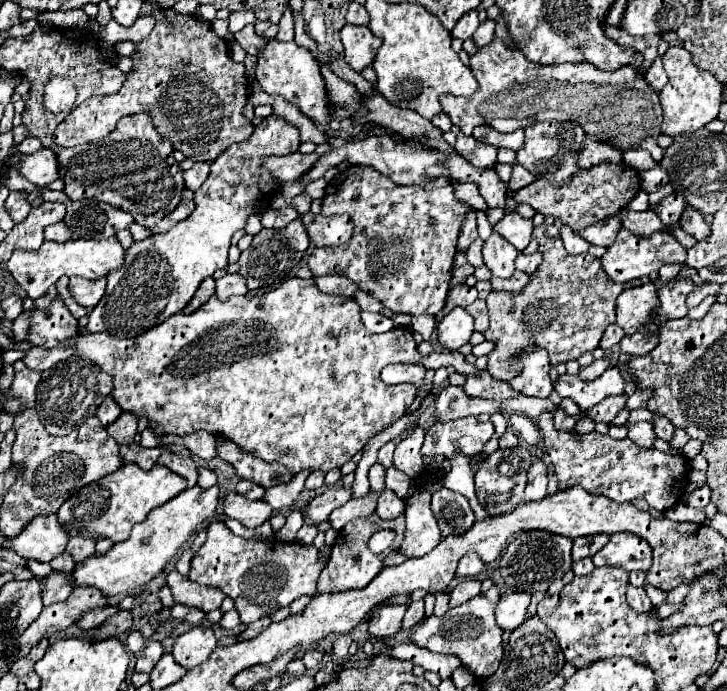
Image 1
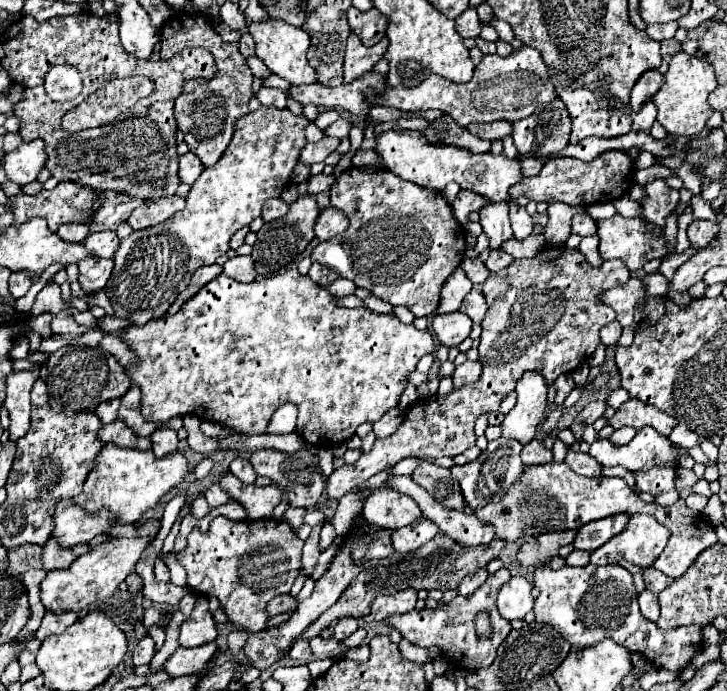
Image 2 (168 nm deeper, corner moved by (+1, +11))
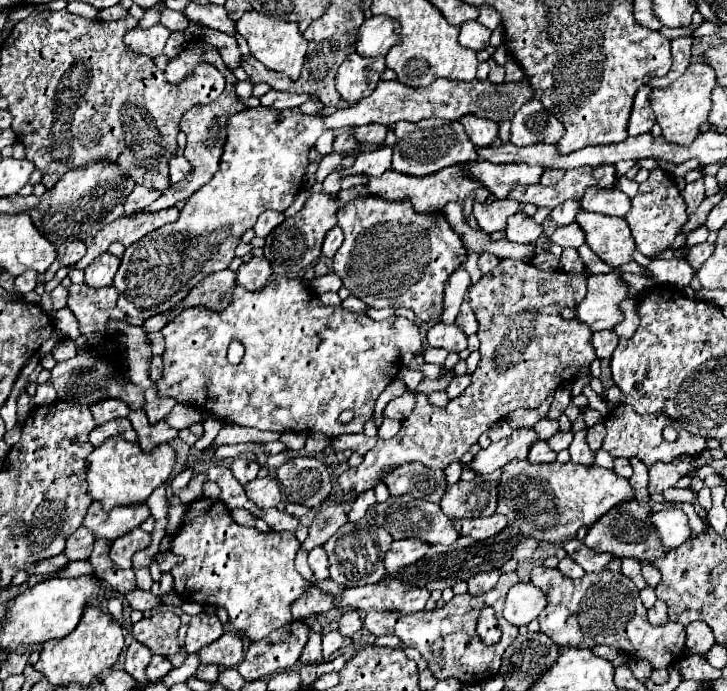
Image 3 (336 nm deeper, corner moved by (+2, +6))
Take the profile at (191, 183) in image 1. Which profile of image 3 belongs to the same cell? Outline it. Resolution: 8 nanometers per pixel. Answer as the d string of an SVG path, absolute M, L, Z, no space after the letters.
M173 156L171 158L171 182L181 182L191 174L191 164L185 156Z

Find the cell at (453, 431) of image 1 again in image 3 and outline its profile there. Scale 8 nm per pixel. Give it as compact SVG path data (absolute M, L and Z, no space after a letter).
M503 260L497 270L491 270L485 274L477 284L469 290L469 304L477 316L479 330L477 336L481 340L481 360L477 370L473 372L471 384L465 388L465 392L453 400L449 400L447 406L435 406L427 400L427 396L417 394L415 410L409 418L403 420L401 430L391 440L377 440L377 444L363 456L363 462L355 468L349 468L337 478L337 484L343 494L361 494L365 490L375 488L383 476L387 476L391 470L405 462L421 462L427 468L445 468L451 462L459 462L465 452L471 450L471 446L479 440L487 428L503 420L509 412L517 408L537 408L547 400L555 388L559 388L563 382L573 382L581 368L589 366L595 360L595 350L591 344L593 330L579 322L577 318L565 320L561 316L563 308L577 310L581 298L587 294L587 276L585 274L573 274L573 272L545 272L539 270L533 264L523 264L515 260Z

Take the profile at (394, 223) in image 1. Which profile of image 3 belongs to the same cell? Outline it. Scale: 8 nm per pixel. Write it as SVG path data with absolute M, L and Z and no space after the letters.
M359 196L349 200L337 212L337 224L343 228L345 240L333 256L333 270L353 296L371 308L409 308L419 322L435 322L443 312L443 288L449 276L465 262L467 250L461 236L451 228L443 212L419 214L409 200L389 202L381 196Z

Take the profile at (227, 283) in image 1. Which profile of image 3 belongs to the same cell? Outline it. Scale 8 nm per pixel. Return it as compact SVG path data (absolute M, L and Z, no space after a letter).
M251 258L237 270L237 284L247 290L261 290L271 276L271 266L265 258Z

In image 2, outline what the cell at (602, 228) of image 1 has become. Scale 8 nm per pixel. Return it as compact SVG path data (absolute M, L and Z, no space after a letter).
M574 215L572 217L572 233L580 235L580 237L588 237L596 233L596 221L590 219L588 215Z

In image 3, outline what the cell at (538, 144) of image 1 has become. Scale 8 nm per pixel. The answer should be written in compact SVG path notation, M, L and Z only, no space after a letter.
M531 100L529 104L521 106L521 110L511 120L511 142L515 146L529 146L529 144L557 144L565 134L561 122L543 108L539 100Z

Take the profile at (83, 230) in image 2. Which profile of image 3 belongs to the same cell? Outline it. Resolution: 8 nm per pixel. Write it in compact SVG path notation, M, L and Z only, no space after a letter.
M75 240L75 242L65 242L57 248L57 260L49 266L49 270L45 272L45 282L51 280L55 276L55 272L61 266L71 266L75 262L79 262L85 256L85 242Z

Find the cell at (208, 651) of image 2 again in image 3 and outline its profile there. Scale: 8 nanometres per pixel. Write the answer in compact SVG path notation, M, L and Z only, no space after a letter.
M225 632L217 642L211 642L209 646L201 648L199 652L199 664L217 664L223 668L235 666L243 656L243 642L241 636L235 632Z

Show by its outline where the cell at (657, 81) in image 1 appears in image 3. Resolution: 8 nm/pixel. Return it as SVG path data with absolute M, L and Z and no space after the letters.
M641 86L637 90L635 102L633 102L633 110L631 110L631 118L629 118L629 136L645 134L655 124L653 110L651 110L651 104L649 104L651 92L653 92L651 86Z

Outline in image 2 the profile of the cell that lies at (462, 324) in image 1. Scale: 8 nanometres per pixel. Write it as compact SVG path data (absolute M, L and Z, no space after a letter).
M456 311L456 313L446 313L446 315L436 315L432 321L432 329L442 345L458 347L470 335L472 321L464 313Z

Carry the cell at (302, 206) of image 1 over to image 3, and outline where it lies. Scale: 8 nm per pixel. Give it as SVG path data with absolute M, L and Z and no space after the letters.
M331 172L331 174L323 180L323 188L321 188L321 192L325 192L325 194L333 194L333 196L335 196L335 194L341 190L339 182L341 182L339 172Z

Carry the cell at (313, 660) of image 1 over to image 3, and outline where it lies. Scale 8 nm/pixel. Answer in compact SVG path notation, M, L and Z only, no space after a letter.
M331 630L323 636L323 658L329 658L331 654L335 654L337 650L345 648L347 644L351 644L351 638L341 636L337 630Z

